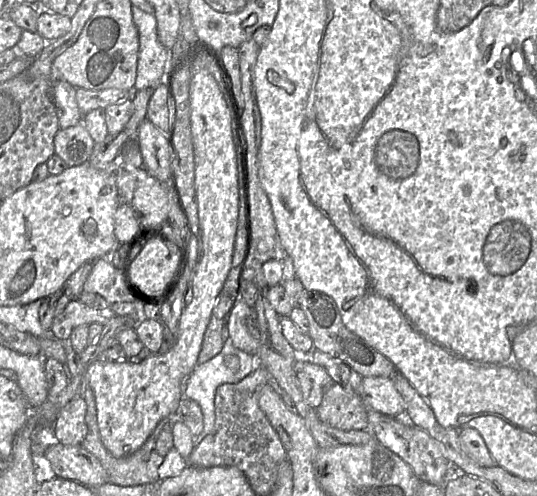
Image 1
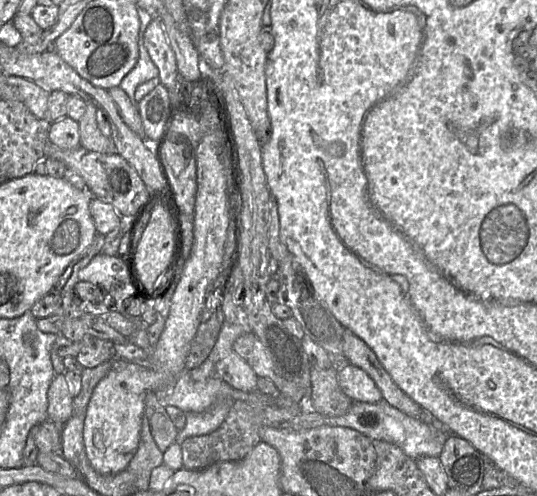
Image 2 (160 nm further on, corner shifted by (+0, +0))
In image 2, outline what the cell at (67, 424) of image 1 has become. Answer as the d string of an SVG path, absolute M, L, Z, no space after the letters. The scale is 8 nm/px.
M56 374L47 392L47 420L63 426L73 415L73 400L64 374Z

